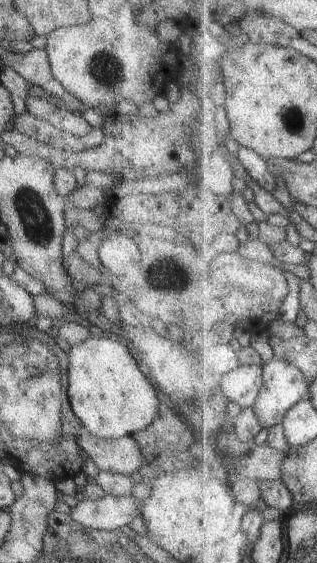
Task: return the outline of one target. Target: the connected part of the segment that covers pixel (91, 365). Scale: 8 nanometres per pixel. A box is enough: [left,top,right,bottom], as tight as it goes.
[64,332,160,438]

